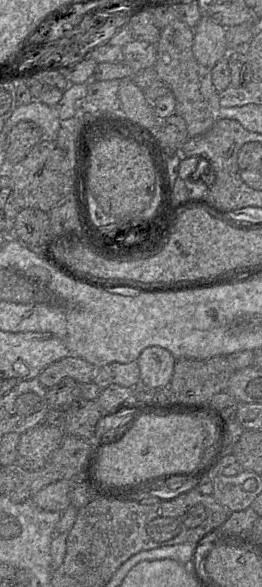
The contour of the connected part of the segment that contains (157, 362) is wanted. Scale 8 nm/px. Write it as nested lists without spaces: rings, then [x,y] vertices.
[[[163,347],[145,348],[137,359],[140,381],[154,389],[169,387],[175,362],[175,357]]]

